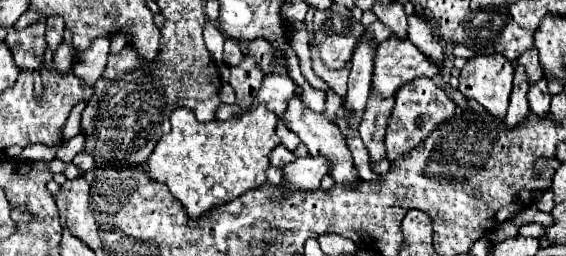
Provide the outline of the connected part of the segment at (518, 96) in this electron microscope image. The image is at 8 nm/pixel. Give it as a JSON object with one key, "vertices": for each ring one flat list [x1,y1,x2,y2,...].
{"vertices":[[516,66,514,70,514,88,510,94,510,106,508,106,508,114,504,118,504,122,508,126,516,126,518,122,522,122,530,108,528,108,528,80,526,80,526,70,522,66]]}

